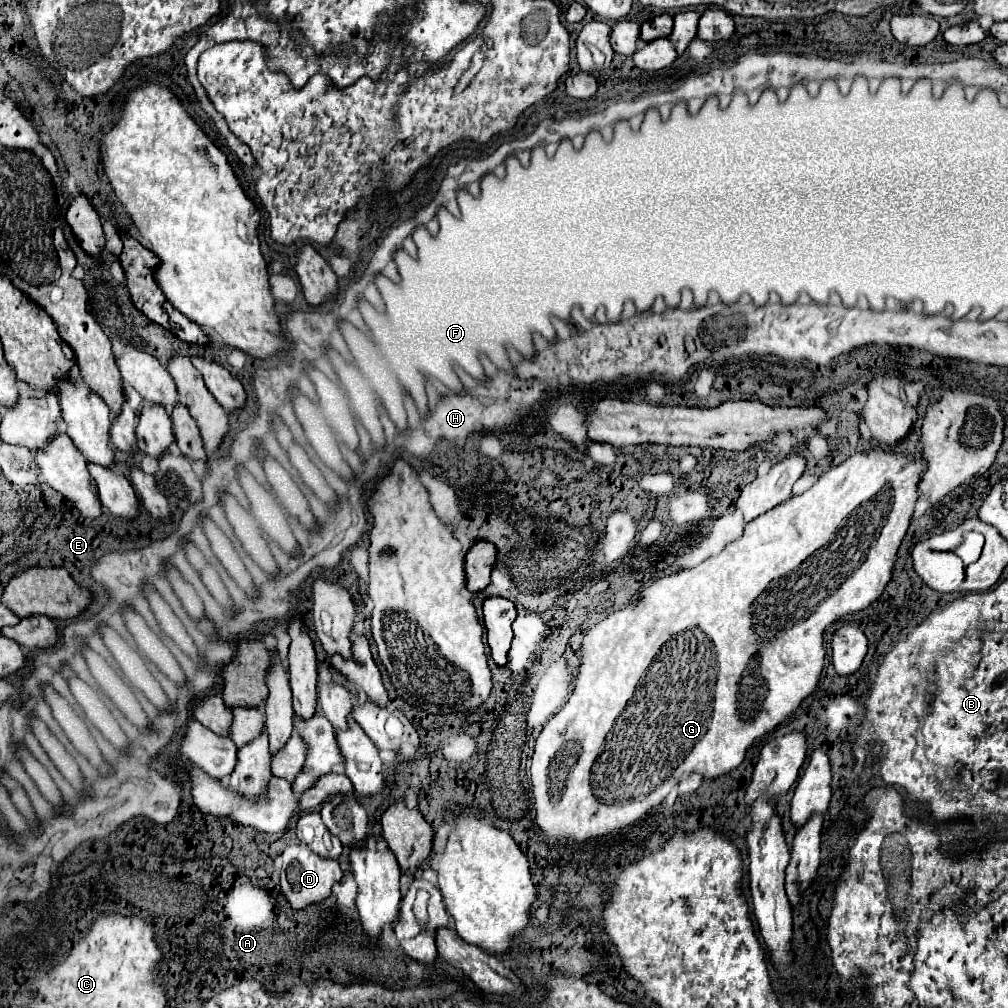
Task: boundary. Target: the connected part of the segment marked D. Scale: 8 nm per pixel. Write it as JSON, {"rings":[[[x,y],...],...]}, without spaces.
{"rings":[[[304,844],[288,846],[282,852],[280,886],[282,886],[282,894],[286,896],[286,900],[290,902],[294,910],[302,910],[310,904],[318,904],[326,900],[332,894],[332,886],[338,884],[340,880],[342,880],[340,864],[336,860],[324,860],[324,858],[314,856],[314,852],[310,852],[310,848],[306,848]]]}

